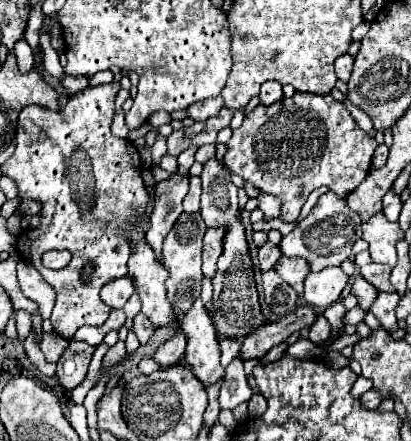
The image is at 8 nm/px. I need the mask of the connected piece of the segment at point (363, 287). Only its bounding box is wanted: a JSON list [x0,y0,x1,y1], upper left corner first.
[351,275,377,311]

